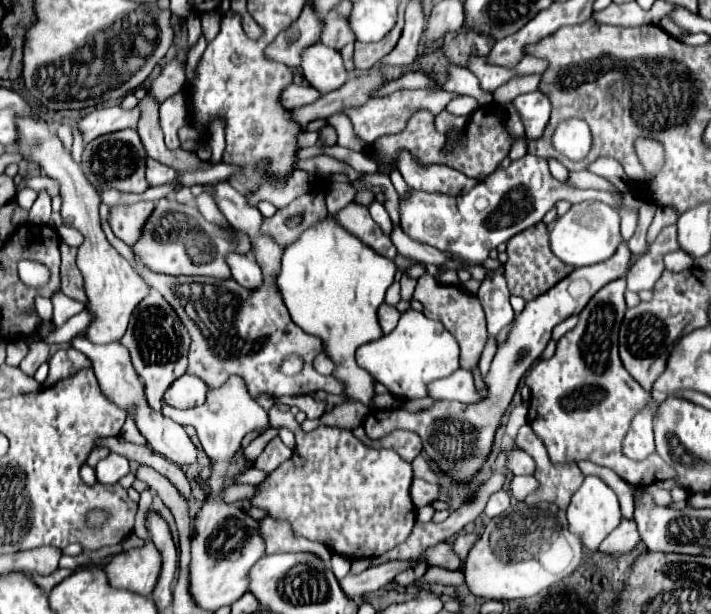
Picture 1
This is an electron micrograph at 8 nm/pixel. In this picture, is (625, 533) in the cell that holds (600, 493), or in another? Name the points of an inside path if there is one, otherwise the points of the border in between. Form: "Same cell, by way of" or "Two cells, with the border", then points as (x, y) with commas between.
Two cells, with the border (598, 551), (600, 544), (612, 533), (612, 530), (614, 530), (614, 528), (617, 528), (620, 525), (621, 519), (623, 517)

